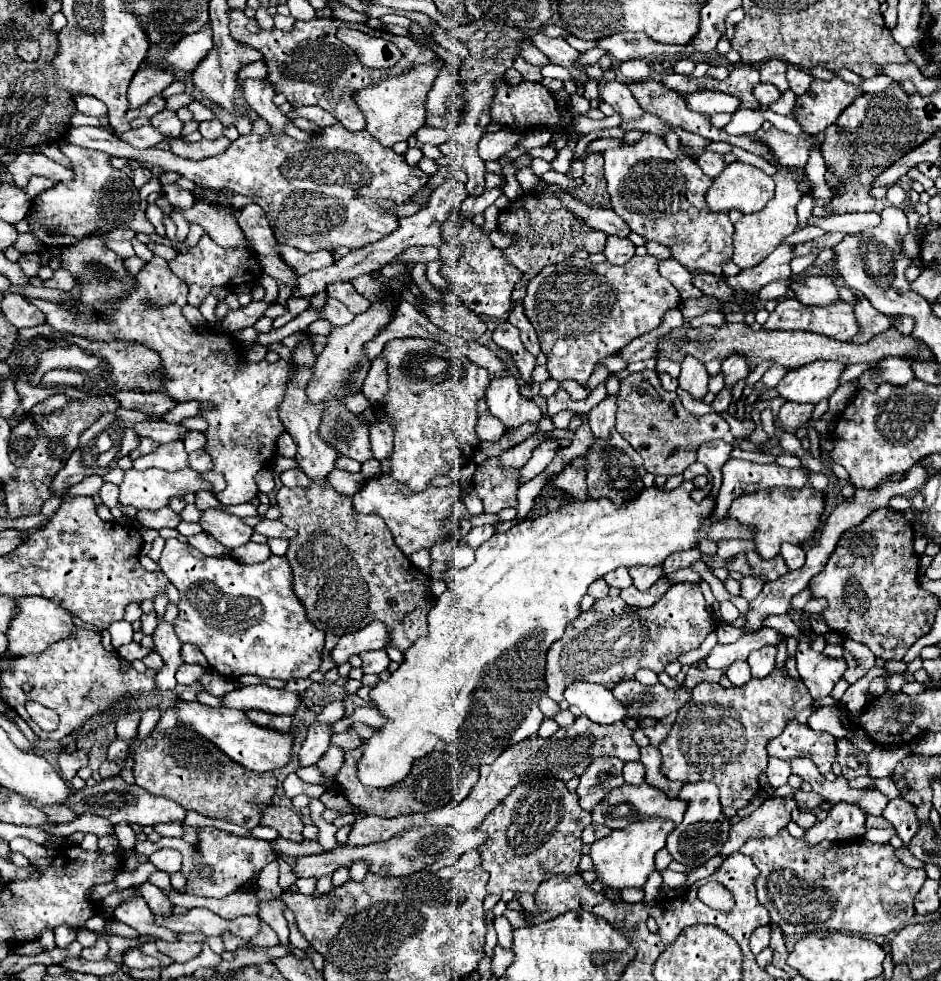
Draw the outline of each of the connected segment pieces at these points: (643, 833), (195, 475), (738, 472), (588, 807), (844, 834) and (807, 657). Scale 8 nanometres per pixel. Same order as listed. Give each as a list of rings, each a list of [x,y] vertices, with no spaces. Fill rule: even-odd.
[[[642,819],[630,823],[626,829],[612,829],[610,835],[598,839],[590,849],[598,881],[616,891],[622,891],[626,887],[642,889],[648,875],[654,871],[656,851],[660,851],[666,845],[666,837],[674,831],[674,827],[676,825],[666,819]]]
[[[130,469],[124,473],[124,479],[120,483],[120,503],[122,505],[134,505],[136,509],[162,509],[168,505],[172,497],[184,497],[186,493],[196,493],[196,491],[212,491],[212,483],[204,481],[198,471],[194,469],[182,469],[182,471],[164,471],[164,469]]]
[[[730,459],[724,465],[722,473],[724,473],[724,479],[722,479],[722,487],[718,491],[716,509],[714,509],[716,519],[726,517],[728,507],[740,495],[756,493],[768,487],[798,487],[800,489],[808,485],[808,477],[802,467],[786,469],[776,463],[762,465],[762,463],[752,463],[752,461]]]
[[[616,757],[592,759],[584,775],[580,775],[580,785],[576,789],[580,797],[580,807],[584,811],[592,811],[608,791],[624,785],[622,767],[624,767],[624,761]]]
[[[836,803],[828,817],[814,827],[808,829],[806,841],[820,843],[820,841],[840,841],[848,837],[864,837],[866,833],[866,815],[862,815],[860,807],[852,803]]]
[[[801,634],[796,651],[796,665],[798,673],[802,677],[802,683],[810,689],[810,695],[814,699],[830,695],[834,689],[836,681],[844,675],[848,669],[844,659],[832,659],[826,657],[811,648],[811,639],[807,635]]]

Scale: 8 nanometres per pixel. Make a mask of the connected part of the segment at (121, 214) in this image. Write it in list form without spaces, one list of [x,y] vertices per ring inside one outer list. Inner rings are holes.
[[[62,143],[60,149],[64,149],[64,155],[72,163],[74,179],[68,183],[58,183],[32,201],[26,221],[30,223],[30,233],[36,239],[38,223],[42,223],[42,229],[46,231],[46,241],[42,243],[48,243],[50,247],[70,247],[92,233],[106,233],[112,229],[134,229],[148,235],[154,233],[154,227],[146,221],[146,215],[140,207],[138,189],[124,171],[114,169],[108,163],[108,153],[76,147],[72,143]],[[52,237],[70,237],[70,241],[52,241]]]

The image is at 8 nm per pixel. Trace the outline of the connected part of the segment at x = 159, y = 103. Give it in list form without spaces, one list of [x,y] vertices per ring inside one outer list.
[[[156,95],[150,99],[150,103],[146,107],[140,107],[140,109],[134,109],[134,111],[128,111],[128,121],[136,119],[136,117],[152,117],[156,113],[160,113],[162,109],[166,107],[166,99],[162,95]]]

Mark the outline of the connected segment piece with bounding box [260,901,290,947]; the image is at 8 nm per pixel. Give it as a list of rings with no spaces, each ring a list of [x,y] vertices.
[[[260,901],[260,919],[264,919],[270,927],[274,927],[274,931],[280,935],[282,945],[290,945],[288,943],[288,921],[284,917],[284,905],[280,905],[278,901]]]

